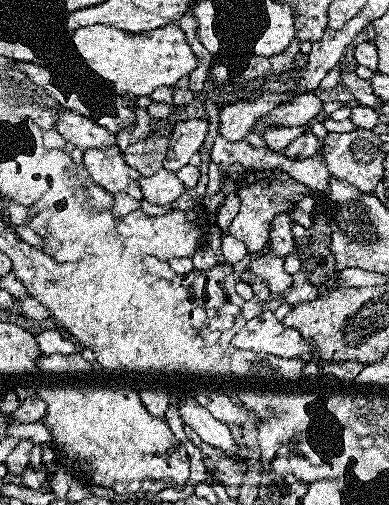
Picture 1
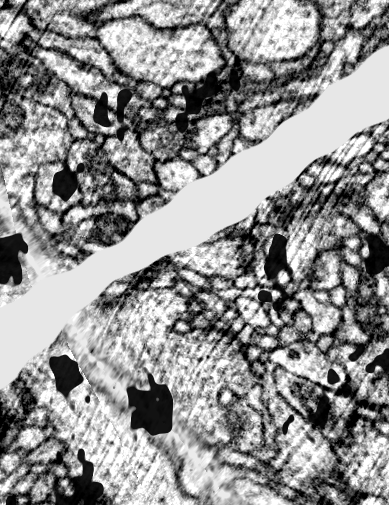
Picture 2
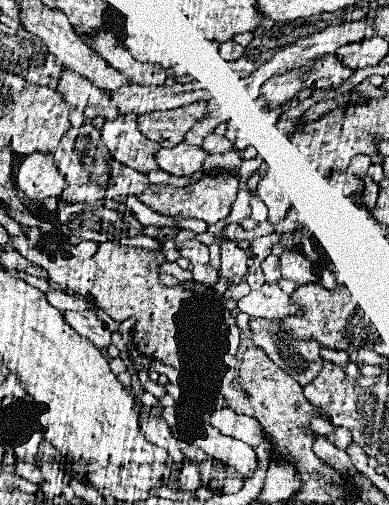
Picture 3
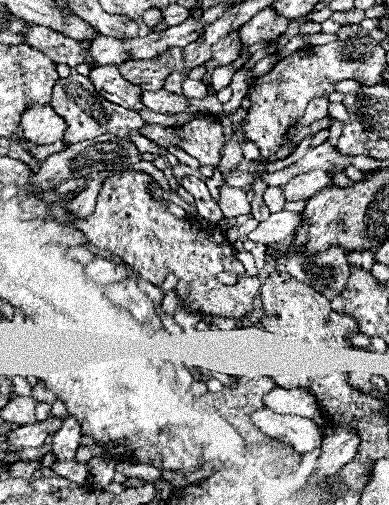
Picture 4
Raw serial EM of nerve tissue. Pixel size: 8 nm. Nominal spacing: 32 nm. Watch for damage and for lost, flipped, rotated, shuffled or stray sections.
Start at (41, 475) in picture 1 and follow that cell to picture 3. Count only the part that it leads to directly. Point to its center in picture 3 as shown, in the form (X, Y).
(27, 471)

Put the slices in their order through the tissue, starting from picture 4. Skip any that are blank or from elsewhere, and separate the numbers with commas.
4, 3, 2, 1

